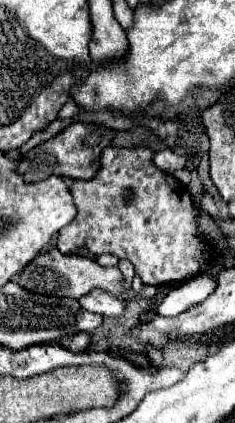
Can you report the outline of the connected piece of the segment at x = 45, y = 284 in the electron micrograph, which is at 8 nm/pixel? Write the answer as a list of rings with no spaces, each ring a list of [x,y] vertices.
[[[52,248],[44,254],[40,254],[38,260],[30,262],[20,274],[20,286],[34,294],[46,294],[46,296],[68,296],[68,298],[82,298],[84,294],[92,292],[94,288],[102,288],[110,294],[116,294],[122,290],[122,274],[118,268],[102,268],[94,260],[86,256],[74,256],[74,254],[60,254],[60,250]]]

